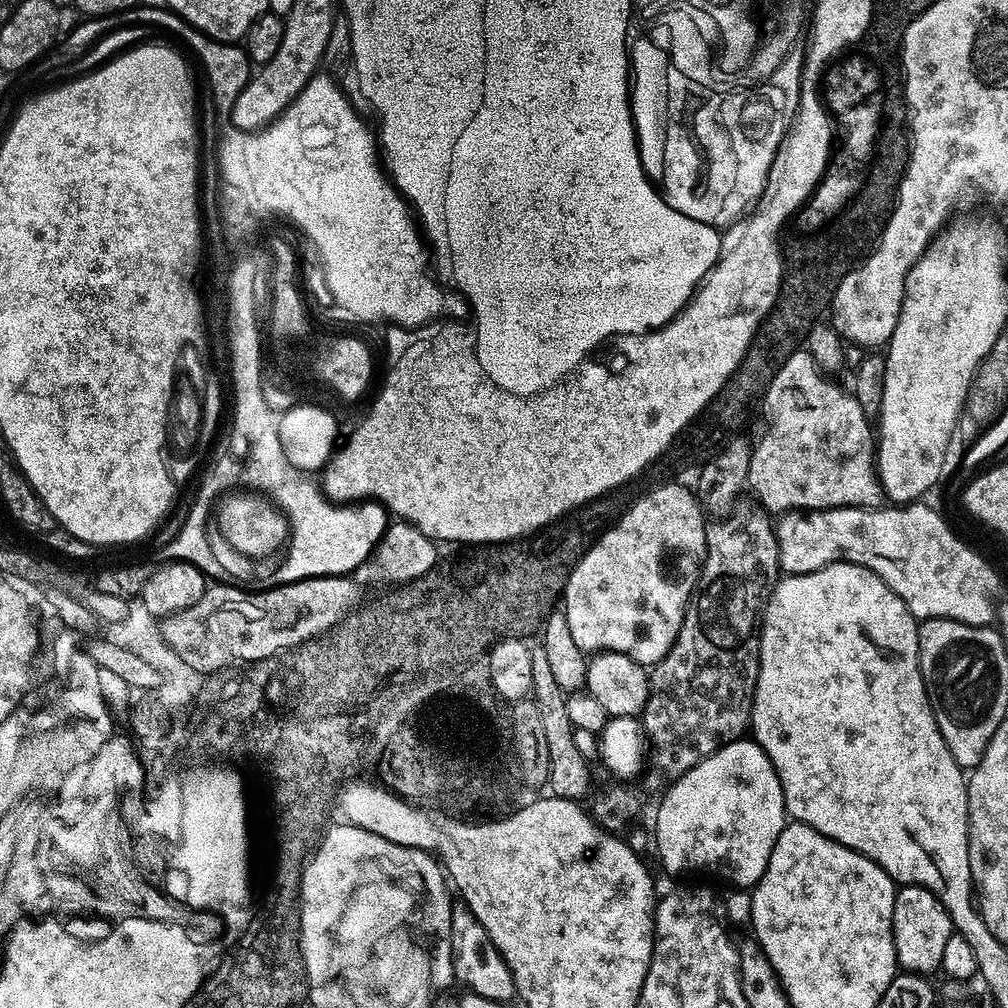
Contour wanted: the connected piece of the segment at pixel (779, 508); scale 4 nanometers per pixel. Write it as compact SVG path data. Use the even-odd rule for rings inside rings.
M798 350L794 354L790 354L790 358L786 358L786 362L774 374L774 378L770 382L770 386L766 391L764 391L762 403L759 405L759 408L761 407L759 415L761 416L762 420L772 420L772 422L770 422L770 426L774 426L774 428L770 430L770 434L768 434L766 438L762 438L764 442L762 442L762 446L759 446L760 450L758 450L758 454L752 454L752 456L754 457L754 464L750 464L750 470L748 471L747 487L749 489L753 488L757 496L760 498L760 501L758 501L759 507L769 514L787 514L790 512L819 512L821 508L878 508L885 503L886 497L884 495L884 488L880 484L878 473L875 468L874 428L873 425L872 428L870 425L868 425L868 422L870 422L870 416L864 412L862 406L859 404L859 402L856 401L855 396L851 391L849 391L847 387L846 389L844 389L842 385L835 384L835 382L832 381L831 378L828 376L831 375L826 374L825 369L820 368L819 365L816 364L814 358L811 357L811 354L807 350Z

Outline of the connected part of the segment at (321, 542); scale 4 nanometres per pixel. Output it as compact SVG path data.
M308 474L290 476L290 490L288 490L288 525L290 525L290 547L292 547L292 553L290 553L290 566L283 568L283 566L281 566L279 562L273 562L273 564L252 564L250 557L243 556L243 554L240 553L238 549L236 549L239 547L229 546L229 540L227 540L226 538L218 538L218 534L214 534L214 528L220 528L220 524L218 524L218 522L214 522L210 515L218 514L218 512L210 512L211 496L214 489L212 484L204 484L201 486L200 493L197 494L196 501L193 502L192 509L189 510L188 517L185 518L184 525L182 525L180 528L180 533L178 533L177 536L174 537L173 540L170 541L164 549L161 550L161 557L159 559L164 562L183 562L186 564L192 564L196 568L200 569L200 571L204 573L205 577L211 578L216 582L235 582L240 586L255 586L260 590L263 590L265 588L277 588L277 586L279 586L280 584L289 584L290 582L294 582L295 580L308 580L311 576L342 576L345 574L355 573L355 568L358 567L359 564L367 558L367 556L369 559L369 557L371 557L373 553L375 553L376 545L384 536L384 532L388 529L388 525L390 523L389 513L386 511L384 505L379 502L333 502L322 491L321 485L317 483L317 481L315 484L312 479L313 477Z

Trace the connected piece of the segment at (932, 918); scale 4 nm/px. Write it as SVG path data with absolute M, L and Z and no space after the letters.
M909 884L896 893L892 933L897 965L905 972L932 974L932 971L940 968L946 942L950 942L954 929L950 914L944 909L942 902L938 902L936 895L916 884Z

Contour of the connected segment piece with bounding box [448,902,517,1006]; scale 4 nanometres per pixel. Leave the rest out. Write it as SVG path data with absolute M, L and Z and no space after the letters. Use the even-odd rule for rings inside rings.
M456 902L452 905L452 917L448 919L448 939L450 941L450 972L464 983L463 987L487 1000L496 1000L502 1006L507 1000L517 999L512 971L506 966L502 954L494 946L490 934L474 918L467 904Z

